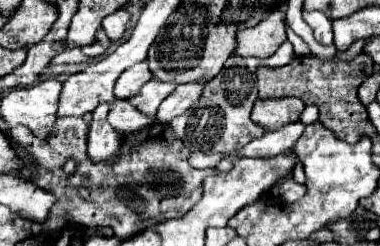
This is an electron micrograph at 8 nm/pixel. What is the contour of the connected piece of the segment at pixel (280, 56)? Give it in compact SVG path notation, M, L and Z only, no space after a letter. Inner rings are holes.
M286 40L270 58L266 58L262 64L264 66L268 66L268 68L276 68L276 66L284 66L284 64L288 64L290 60L292 60L292 56L294 56L294 50L292 50L292 44Z

